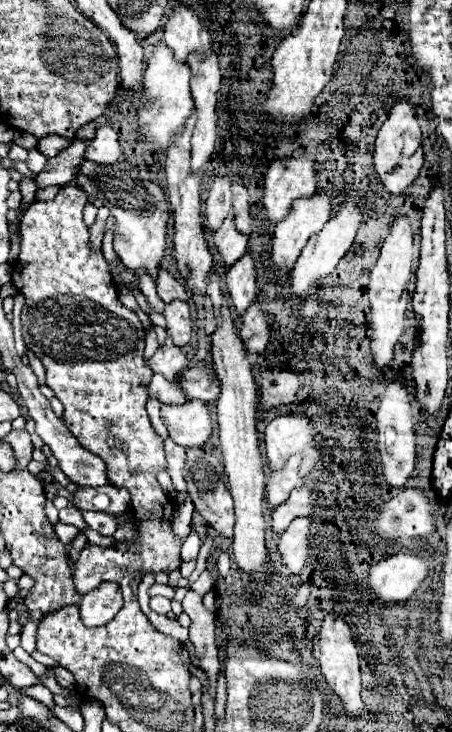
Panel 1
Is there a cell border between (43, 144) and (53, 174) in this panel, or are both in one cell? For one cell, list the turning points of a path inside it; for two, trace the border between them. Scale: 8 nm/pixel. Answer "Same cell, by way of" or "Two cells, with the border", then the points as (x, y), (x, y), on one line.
Two cells, with the border (48, 159), (55, 157), (58, 153), (60, 153), (60, 151), (66, 149), (66, 147), (70, 145), (71, 140)

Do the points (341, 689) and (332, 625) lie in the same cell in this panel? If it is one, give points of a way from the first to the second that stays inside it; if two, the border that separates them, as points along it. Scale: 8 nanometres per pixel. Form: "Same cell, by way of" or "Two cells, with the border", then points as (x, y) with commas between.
Same cell, by way of (338, 657)

